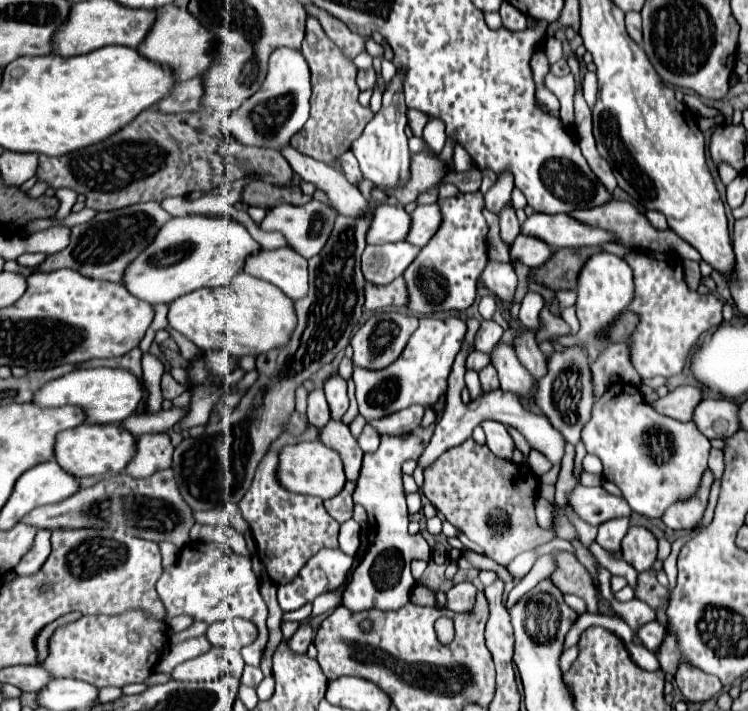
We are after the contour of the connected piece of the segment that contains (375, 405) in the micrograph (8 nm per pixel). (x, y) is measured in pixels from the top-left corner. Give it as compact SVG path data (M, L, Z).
M419 318L419 328L411 334L403 354L391 366L379 372L355 368L353 370L353 380L357 388L355 394L357 394L359 412L365 416L365 420L369 422L383 418L391 412L403 410L413 404L421 404L421 406L435 404L437 398L447 390L447 376L461 348L465 332L467 326L459 318L447 318L447 320Z

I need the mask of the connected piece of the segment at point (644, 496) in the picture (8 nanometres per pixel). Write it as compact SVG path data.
M625 382L611 384L607 392L593 406L593 416L583 428L583 444L589 454L595 454L603 462L603 476L611 480L622 492L623 498L629 502L631 510L649 518L661 518L663 512L677 502L687 502L699 490L701 476L708 467L713 472L714 480L721 479L724 472L724 455L722 450L712 448L707 436L695 430L693 422L677 422L677 426L669 426L669 418L653 410L641 396L641 392Z

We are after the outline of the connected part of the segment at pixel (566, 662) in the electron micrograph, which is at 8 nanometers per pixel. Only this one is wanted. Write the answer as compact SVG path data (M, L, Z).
M578 645L570 647L569 649L565 650L563 655L560 658L560 668L563 673L567 672L571 667L571 664L576 660L579 654Z

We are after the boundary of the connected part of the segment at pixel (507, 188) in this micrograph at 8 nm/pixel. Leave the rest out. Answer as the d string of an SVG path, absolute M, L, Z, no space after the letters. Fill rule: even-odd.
M501 174L493 184L493 188L485 194L485 208L495 216L499 216L499 210L503 210L507 202L511 202L511 190L513 190L511 174Z

